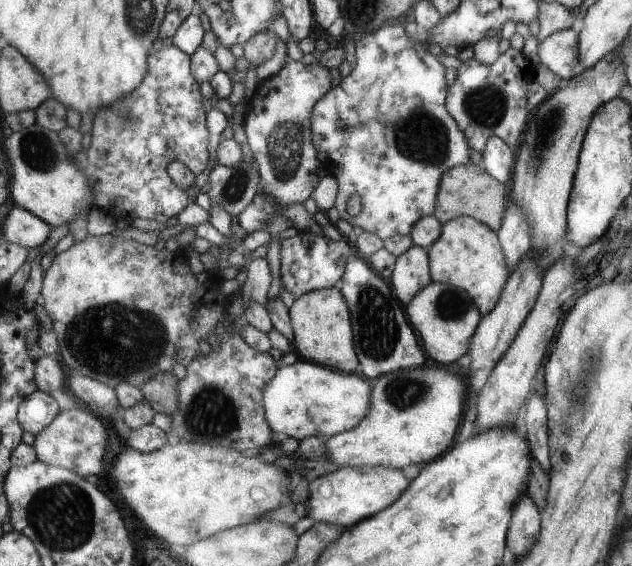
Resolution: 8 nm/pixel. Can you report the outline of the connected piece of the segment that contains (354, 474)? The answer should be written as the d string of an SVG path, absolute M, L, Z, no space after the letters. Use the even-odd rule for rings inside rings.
M340 467L309 483L309 497L304 502L306 516L313 518L316 523L334 523L345 529L392 505L409 488L411 482L402 473L402 469L394 467Z

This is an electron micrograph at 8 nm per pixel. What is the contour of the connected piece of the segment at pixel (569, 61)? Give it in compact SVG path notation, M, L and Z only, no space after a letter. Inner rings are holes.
M571 27L549 34L538 46L538 56L558 77L576 76L572 68L579 62L579 34Z

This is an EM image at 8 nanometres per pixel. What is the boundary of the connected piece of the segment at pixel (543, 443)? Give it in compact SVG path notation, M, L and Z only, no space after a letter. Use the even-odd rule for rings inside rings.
M535 393L526 410L527 438L532 446L532 456L546 472L550 472L550 458L548 458L548 430L547 406L544 397Z

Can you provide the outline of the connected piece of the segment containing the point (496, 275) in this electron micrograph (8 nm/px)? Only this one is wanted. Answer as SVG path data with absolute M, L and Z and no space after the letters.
M454 217L442 225L439 239L428 249L432 282L446 283L465 290L473 297L483 316L498 306L501 294L512 274L507 265L501 242L496 232L478 219Z

